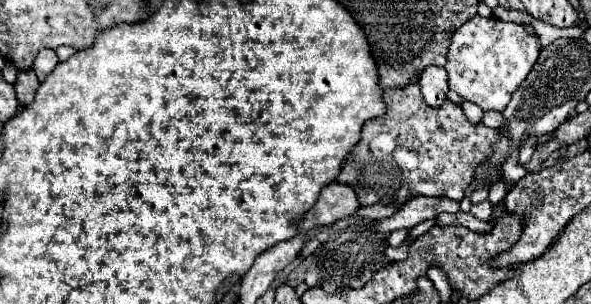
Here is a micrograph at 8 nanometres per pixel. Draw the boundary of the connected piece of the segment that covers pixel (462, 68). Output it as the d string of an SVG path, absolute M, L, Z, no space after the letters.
M473 16L461 28L453 32L447 52L447 76L449 88L461 98L475 102L481 110L501 112L511 100L513 90L527 78L541 52L541 40L537 34L529 34L525 24L503 22L497 18Z

